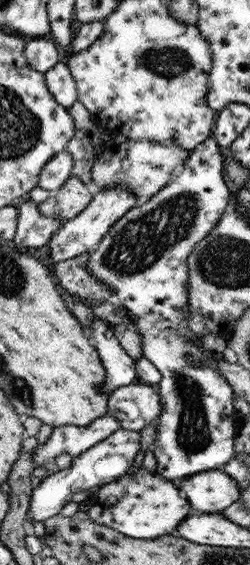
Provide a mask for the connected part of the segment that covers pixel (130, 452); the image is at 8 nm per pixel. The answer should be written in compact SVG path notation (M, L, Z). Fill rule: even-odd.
M119 428L108 438L101 440L92 448L86 450L80 456L75 457L70 467L56 469L56 472L44 478L40 484L33 489L30 506L26 514L28 521L47 521L49 518L59 514L60 510L72 500L72 496L81 490L108 485L120 476L124 476L134 464L134 458L141 450L141 432Z

